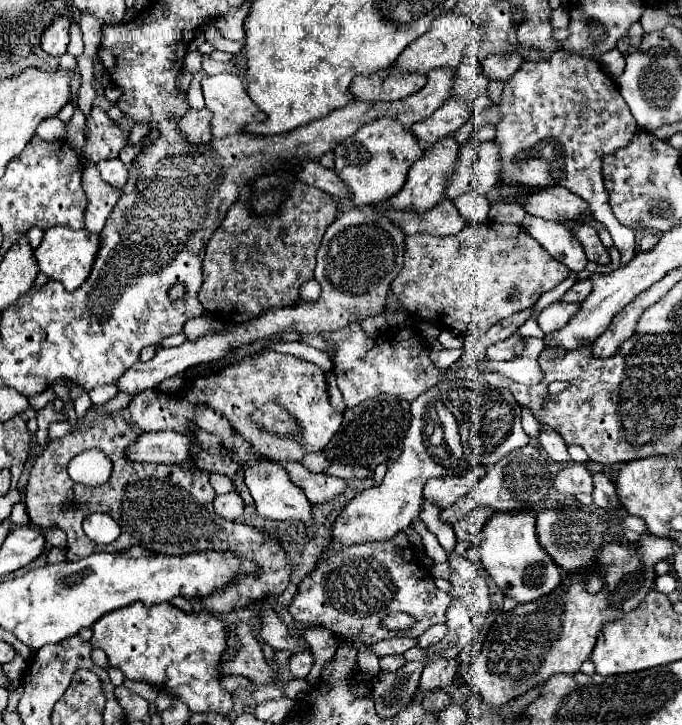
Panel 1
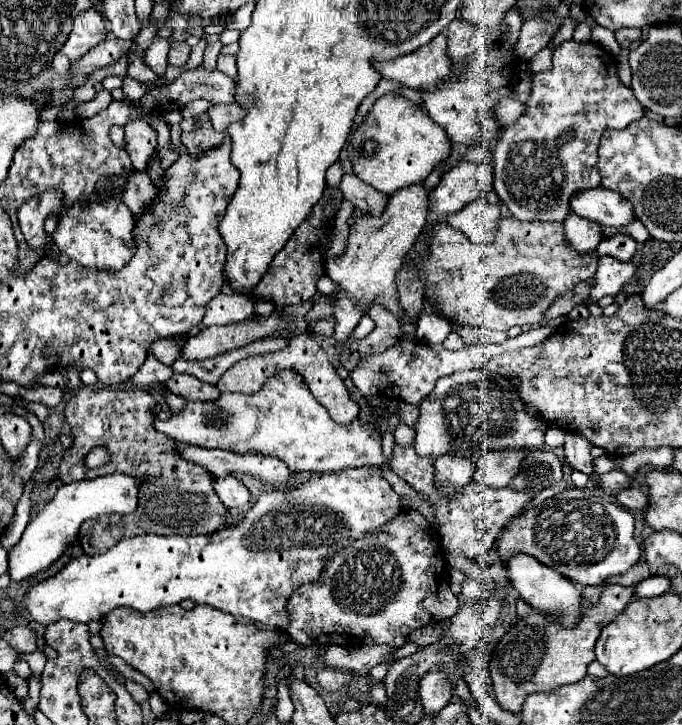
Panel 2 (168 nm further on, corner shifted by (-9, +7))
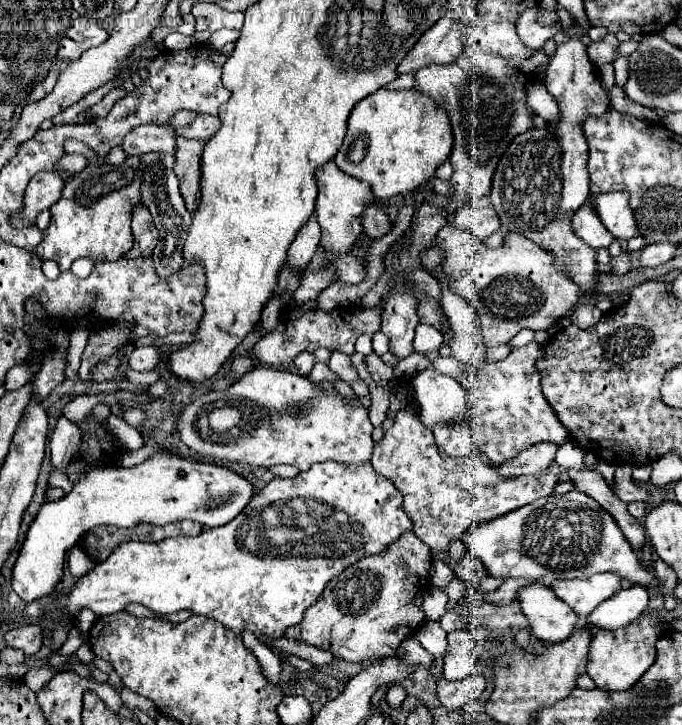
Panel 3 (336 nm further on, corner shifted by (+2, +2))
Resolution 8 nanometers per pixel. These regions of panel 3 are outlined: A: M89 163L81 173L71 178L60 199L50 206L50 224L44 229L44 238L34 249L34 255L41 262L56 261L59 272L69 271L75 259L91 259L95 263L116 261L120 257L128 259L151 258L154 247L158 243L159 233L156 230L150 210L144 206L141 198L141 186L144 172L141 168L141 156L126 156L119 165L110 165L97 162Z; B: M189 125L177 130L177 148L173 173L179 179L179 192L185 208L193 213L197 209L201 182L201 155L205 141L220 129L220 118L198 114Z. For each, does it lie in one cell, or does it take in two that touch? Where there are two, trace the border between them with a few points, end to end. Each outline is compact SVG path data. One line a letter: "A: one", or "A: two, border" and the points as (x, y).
A: two, border (142, 204), (139, 203), (132, 210), (130, 227), (133, 244), (122, 255)
B: two, border (177, 136), (181, 135), (186, 138), (200, 139), (204, 142)

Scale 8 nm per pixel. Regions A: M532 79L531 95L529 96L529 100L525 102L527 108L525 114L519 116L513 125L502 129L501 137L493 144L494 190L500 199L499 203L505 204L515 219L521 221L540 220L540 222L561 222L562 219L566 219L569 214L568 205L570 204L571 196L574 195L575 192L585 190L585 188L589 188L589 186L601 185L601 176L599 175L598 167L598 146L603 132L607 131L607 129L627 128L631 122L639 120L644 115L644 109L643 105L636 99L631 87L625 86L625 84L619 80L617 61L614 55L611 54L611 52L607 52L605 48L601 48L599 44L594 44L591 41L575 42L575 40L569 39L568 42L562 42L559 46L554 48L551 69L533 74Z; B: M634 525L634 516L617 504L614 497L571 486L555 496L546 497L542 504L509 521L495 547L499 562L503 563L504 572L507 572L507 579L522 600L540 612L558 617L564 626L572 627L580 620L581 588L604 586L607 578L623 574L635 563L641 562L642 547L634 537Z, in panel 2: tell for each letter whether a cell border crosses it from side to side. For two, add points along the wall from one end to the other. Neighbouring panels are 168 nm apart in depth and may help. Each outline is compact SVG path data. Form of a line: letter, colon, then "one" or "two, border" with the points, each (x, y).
A: one
B: two, border (503, 563), (513, 553), (523, 551), (565, 575), (580, 588)

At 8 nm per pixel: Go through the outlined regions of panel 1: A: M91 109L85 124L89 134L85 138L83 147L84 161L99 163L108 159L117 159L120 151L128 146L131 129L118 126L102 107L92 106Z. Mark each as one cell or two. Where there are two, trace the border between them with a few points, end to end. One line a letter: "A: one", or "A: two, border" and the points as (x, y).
A: one

